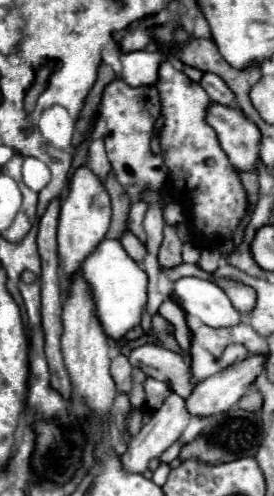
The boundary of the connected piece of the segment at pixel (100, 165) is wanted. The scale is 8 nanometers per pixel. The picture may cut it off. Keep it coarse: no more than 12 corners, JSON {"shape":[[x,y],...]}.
{"shape":[[104,141],[90,143],[88,167],[102,183],[110,173]]}

